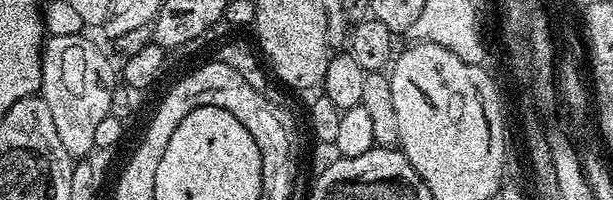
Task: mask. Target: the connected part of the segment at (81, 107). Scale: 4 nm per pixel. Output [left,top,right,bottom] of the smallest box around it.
[39,33,118,160]

